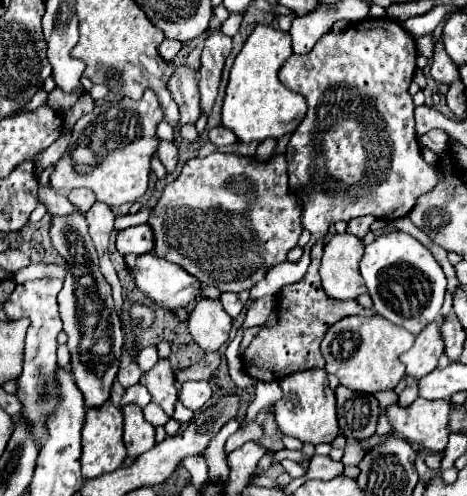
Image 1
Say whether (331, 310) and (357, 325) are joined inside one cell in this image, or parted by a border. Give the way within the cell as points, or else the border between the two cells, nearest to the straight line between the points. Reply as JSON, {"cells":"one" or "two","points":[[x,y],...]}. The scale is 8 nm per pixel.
{"cells":"two","points":[[325,369],[321,345],[328,328],[346,316],[374,315],[375,313]]}

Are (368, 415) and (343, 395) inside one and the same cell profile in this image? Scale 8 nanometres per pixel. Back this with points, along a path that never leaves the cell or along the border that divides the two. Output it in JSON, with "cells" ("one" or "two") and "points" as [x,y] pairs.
{"cells":"one","points":[[355,399]]}

